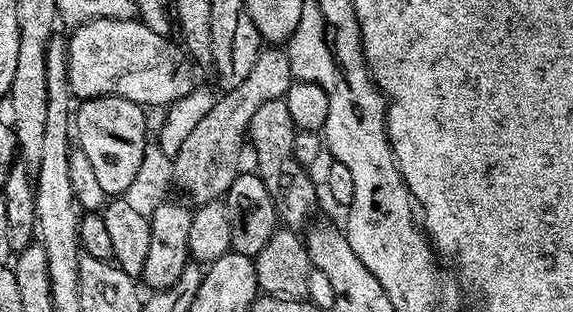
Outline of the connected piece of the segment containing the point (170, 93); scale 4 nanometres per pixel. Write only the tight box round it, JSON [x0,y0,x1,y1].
[67,18,189,108]

